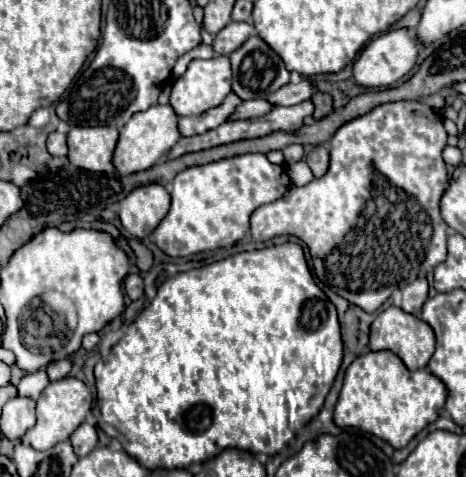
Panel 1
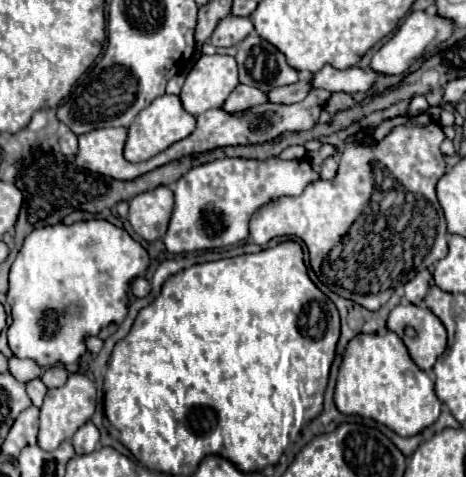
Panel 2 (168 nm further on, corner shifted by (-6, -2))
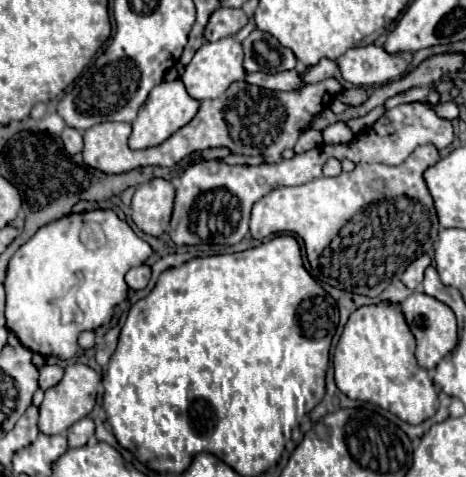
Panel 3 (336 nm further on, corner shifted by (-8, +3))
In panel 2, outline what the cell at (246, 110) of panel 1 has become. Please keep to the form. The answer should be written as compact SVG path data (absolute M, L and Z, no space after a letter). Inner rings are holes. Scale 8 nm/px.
M302 78L294 84L288 84L288 86L282 86L282 88L274 88L268 96L270 96L270 102L278 102L278 104L294 104L294 102L300 102L308 96L308 92L312 90L310 88L310 80L312 78Z

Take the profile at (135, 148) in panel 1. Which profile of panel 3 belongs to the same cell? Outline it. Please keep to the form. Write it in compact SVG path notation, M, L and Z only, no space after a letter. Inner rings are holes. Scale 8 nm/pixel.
M180 79L164 81L164 83L156 85L150 91L144 107L140 107L138 117L132 121L132 135L130 135L130 141L128 141L130 149L140 151L140 149L148 149L148 147L156 147L156 145L164 143L172 133L176 133L180 127L188 125L194 119L198 107L200 107L200 101L192 99L186 93L186 87Z

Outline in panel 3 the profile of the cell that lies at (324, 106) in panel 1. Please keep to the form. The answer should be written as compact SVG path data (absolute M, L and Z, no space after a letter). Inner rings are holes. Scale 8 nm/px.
M348 87L348 89L342 89L338 93L338 99L346 105L360 105L368 99L368 91L360 89L360 87Z

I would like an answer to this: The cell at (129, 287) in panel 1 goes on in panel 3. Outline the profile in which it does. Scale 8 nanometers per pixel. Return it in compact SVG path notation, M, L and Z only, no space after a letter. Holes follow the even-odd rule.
M140 265L134 267L126 273L126 283L130 289L144 289L150 281L150 267L148 265Z

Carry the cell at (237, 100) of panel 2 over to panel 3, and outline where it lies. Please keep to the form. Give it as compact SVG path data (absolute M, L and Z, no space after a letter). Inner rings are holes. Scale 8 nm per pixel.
M282 71L280 75L264 75L264 73L248 73L244 77L246 83L258 85L262 89L270 91L296 91L304 87L304 83L298 77L298 71Z

